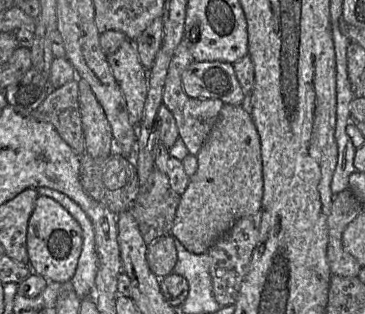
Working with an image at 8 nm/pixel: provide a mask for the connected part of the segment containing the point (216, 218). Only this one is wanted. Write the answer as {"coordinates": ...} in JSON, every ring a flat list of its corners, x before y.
{"coordinates":[[224,104,197,154,197,170,190,177,189,184,180,197,170,233,157,238,147,246,146,259,151,271,159,279,173,272,177,262,177,250,173,238,177,238,191,253,207,253,237,220,261,211,262,196,263,177,260,138,250,111,245,105]]}

